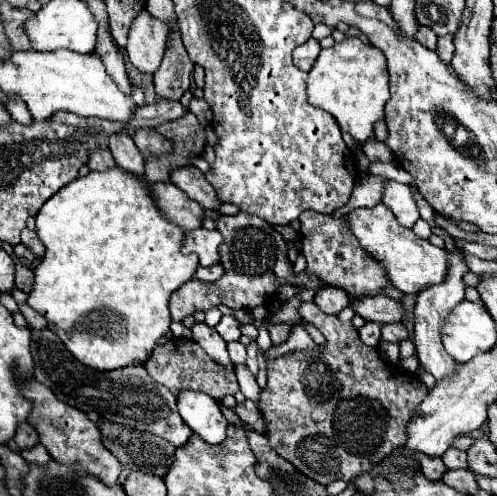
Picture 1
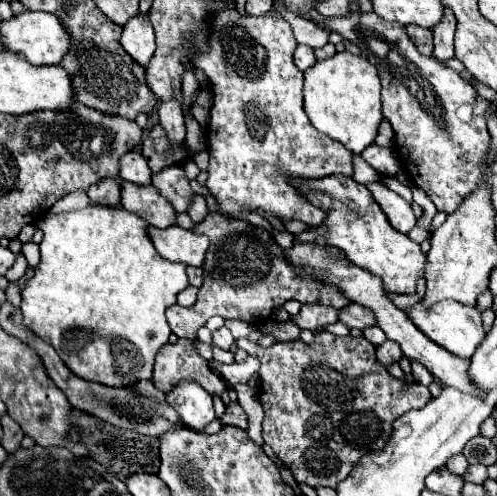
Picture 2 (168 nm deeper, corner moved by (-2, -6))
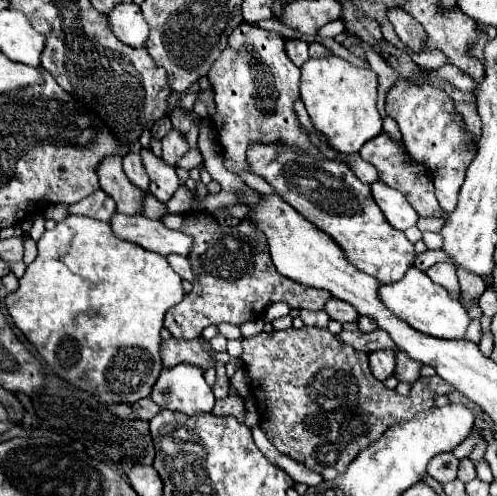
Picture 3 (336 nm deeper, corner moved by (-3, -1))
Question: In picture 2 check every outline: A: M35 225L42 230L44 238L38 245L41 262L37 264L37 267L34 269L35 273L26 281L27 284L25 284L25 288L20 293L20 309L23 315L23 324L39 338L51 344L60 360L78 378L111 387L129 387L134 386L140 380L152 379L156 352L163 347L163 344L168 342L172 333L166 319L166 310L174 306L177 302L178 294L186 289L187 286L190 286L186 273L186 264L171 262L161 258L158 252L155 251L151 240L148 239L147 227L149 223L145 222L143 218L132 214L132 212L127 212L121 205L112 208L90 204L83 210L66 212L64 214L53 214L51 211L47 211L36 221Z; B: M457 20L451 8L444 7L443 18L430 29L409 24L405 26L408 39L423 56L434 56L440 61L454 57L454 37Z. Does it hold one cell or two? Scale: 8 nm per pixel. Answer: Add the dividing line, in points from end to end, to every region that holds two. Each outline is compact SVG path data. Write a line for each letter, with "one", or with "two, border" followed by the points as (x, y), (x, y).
A: one
B: two, border (430, 28), (433, 39), (433, 55)

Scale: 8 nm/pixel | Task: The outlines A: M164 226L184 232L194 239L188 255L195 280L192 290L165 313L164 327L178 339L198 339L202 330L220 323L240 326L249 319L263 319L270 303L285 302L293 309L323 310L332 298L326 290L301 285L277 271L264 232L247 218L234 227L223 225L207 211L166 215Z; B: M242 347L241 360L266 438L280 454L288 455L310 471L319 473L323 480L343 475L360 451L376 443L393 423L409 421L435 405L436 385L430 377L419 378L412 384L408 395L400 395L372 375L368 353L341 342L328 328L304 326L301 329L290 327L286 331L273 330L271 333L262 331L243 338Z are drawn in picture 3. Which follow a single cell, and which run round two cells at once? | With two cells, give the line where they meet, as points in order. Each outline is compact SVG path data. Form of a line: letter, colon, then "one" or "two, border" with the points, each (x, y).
A: one
B: one

